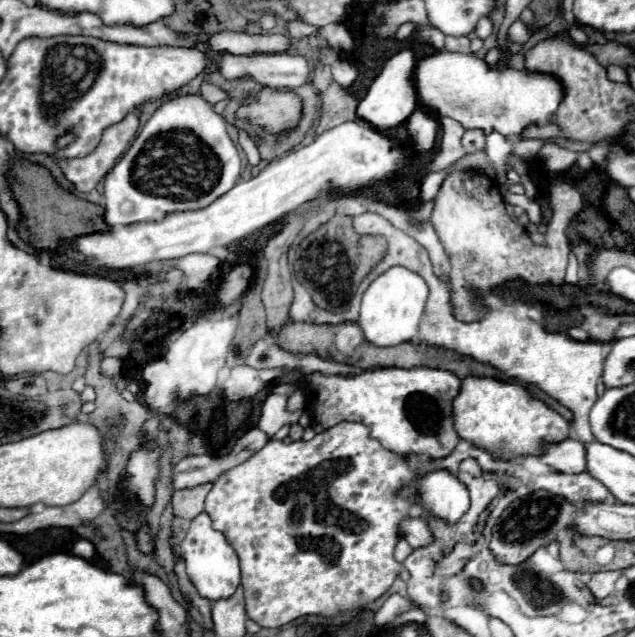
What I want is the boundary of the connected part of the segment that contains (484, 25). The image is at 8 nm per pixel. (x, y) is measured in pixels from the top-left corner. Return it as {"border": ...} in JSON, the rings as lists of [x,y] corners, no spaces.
{"border":[[[484,16],[484,18],[480,18],[478,20],[478,26],[476,26],[476,30],[474,30],[474,34],[478,36],[478,38],[488,38],[490,34],[492,34],[492,20],[488,18],[488,16]]]}

